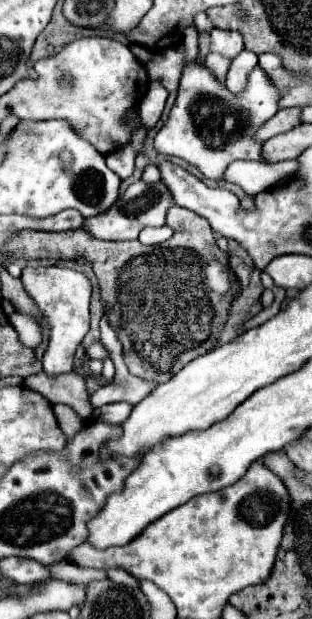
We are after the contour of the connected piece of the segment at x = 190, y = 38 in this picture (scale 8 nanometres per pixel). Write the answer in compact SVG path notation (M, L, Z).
M187 27L183 32L183 44L186 44L186 62L198 58L198 31L195 27Z

